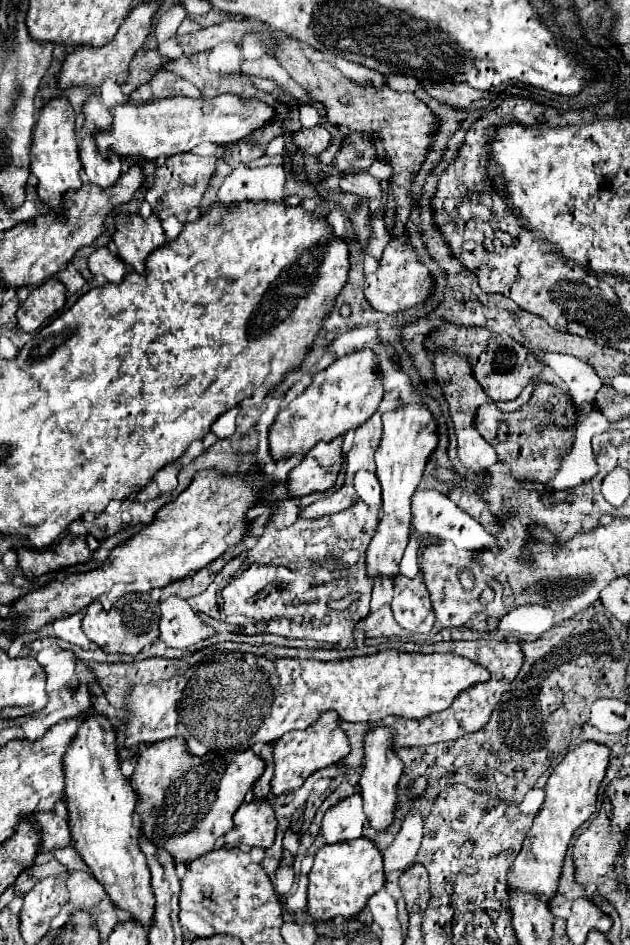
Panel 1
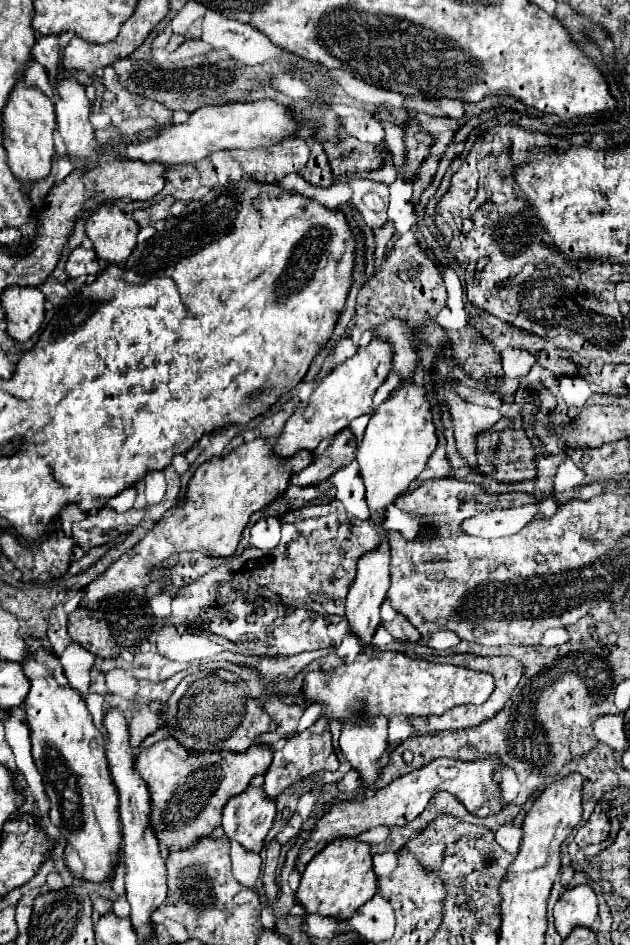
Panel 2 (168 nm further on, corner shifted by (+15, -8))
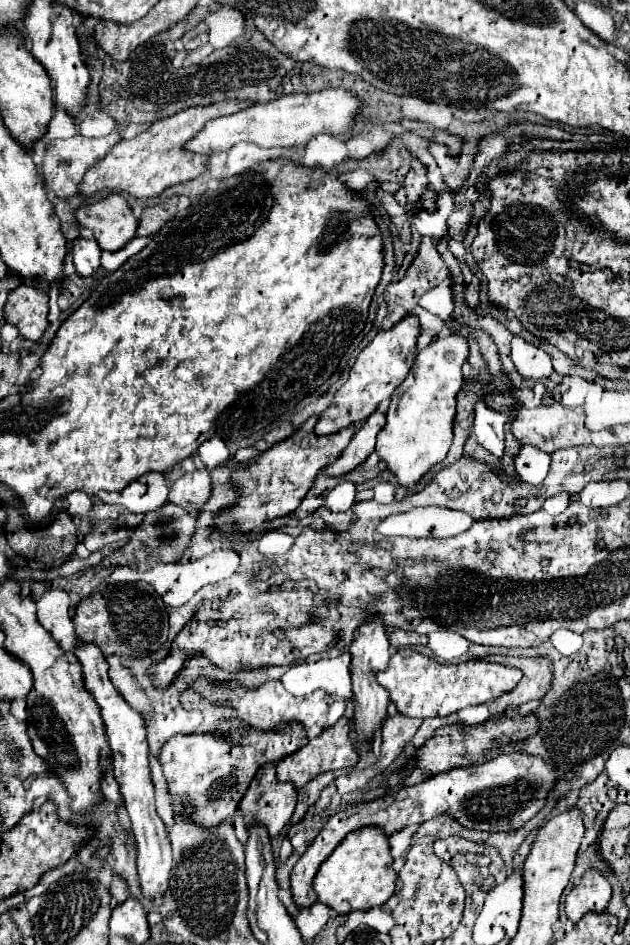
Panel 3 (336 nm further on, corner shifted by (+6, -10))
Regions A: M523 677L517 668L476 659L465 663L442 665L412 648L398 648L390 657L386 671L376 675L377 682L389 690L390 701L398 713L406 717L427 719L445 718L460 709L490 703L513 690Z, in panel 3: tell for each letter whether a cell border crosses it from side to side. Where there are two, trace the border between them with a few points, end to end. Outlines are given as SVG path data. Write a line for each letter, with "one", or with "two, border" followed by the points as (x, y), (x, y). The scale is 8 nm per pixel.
A: one

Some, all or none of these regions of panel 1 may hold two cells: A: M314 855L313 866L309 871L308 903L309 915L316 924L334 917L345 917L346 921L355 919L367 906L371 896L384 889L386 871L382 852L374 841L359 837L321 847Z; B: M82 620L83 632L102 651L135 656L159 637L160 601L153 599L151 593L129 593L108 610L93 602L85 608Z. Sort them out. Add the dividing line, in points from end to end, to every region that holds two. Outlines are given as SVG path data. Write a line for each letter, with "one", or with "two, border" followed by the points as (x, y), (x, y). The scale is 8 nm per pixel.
A: one
B: one

